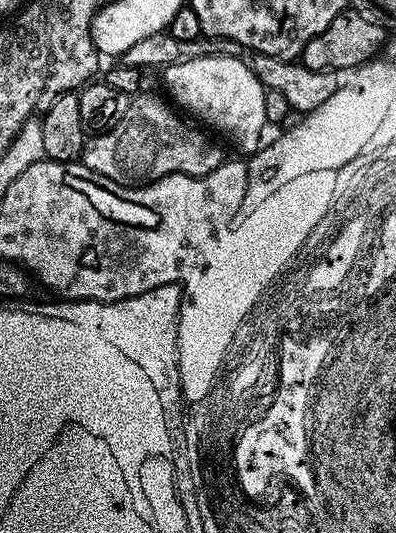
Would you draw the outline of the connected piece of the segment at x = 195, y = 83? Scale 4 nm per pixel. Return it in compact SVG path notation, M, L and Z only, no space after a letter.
M196 56L193 60L171 64L162 72L163 91L177 109L183 110L189 117L197 116L192 117L197 121L205 120L200 122L229 136L240 152L251 154L261 147L260 135L268 124L263 101L266 89L245 61L243 64L236 56Z

